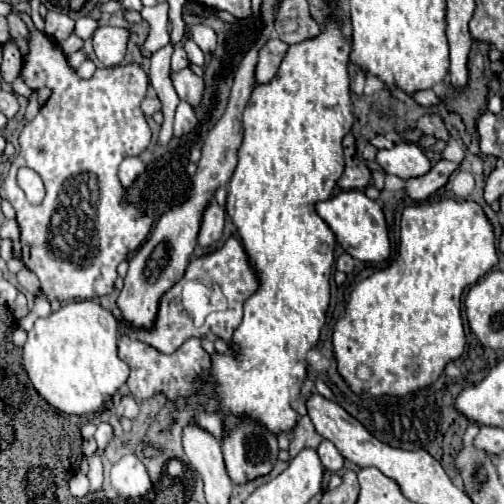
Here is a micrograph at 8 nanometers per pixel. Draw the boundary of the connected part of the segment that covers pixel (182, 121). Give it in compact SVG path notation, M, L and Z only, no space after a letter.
M180 101L178 109L176 109L176 117L174 117L174 137L184 137L188 133L192 133L192 129L198 125L194 109L186 103Z

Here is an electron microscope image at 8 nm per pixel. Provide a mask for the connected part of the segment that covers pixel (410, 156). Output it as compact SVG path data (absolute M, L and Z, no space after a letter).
M400 143L394 145L394 149L380 149L376 163L384 169L384 173L398 175L402 179L420 177L430 171L428 157L412 143Z

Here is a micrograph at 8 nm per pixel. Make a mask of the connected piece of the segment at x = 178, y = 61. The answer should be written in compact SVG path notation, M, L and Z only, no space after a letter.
M184 39L174 43L174 53L172 53L172 73L178 73L178 69L188 69L190 61L184 53Z

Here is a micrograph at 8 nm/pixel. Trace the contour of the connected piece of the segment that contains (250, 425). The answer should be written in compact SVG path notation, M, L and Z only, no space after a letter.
M226 417L226 421L230 421L230 433L222 437L220 445L232 483L246 483L258 475L270 473L272 465L278 461L276 435L264 425L258 425L258 421L250 421L250 417L246 417L246 421L238 421L238 417Z

